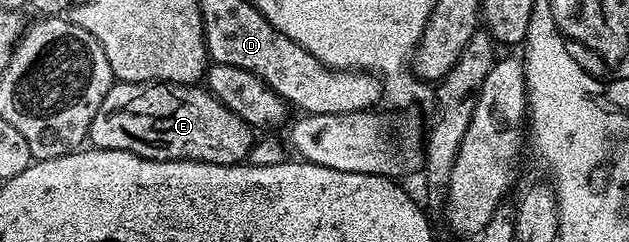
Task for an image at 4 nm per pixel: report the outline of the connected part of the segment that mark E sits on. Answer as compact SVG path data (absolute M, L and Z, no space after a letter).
M119 82L103 96L95 120L91 120L89 137L90 147L99 150L126 150L135 156L164 162L210 162L235 166L244 163L250 157L255 145L254 127L248 126L231 108L210 94L201 84L178 84L176 82Z

